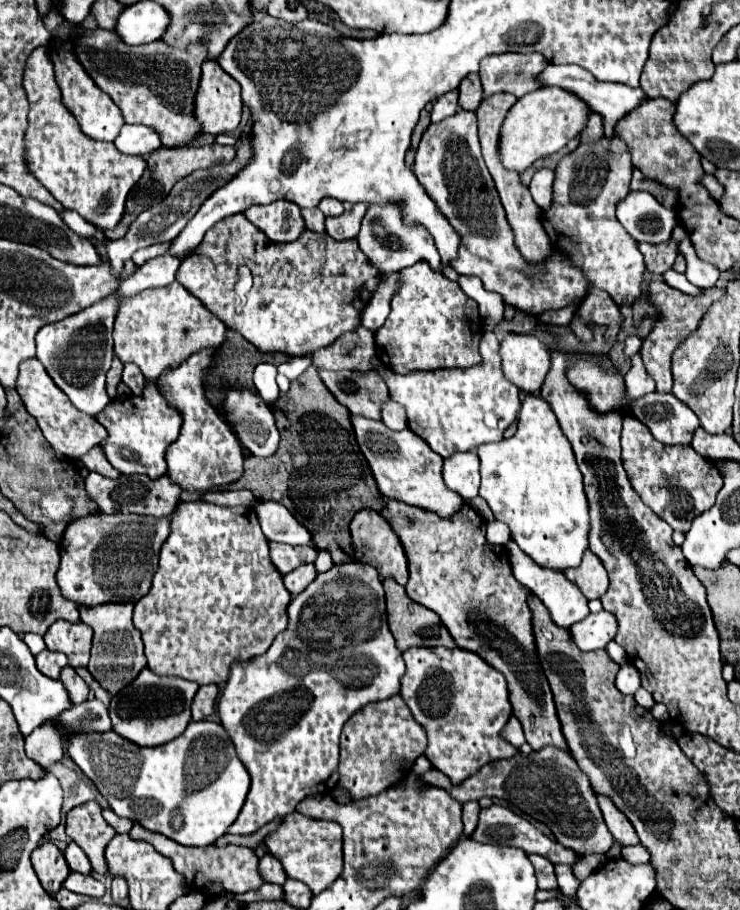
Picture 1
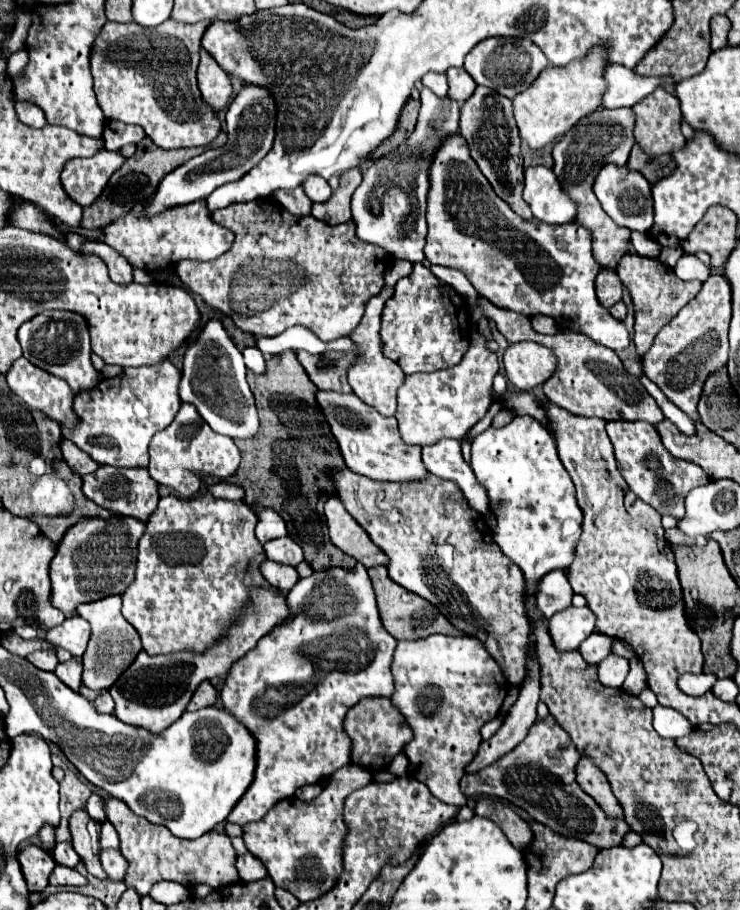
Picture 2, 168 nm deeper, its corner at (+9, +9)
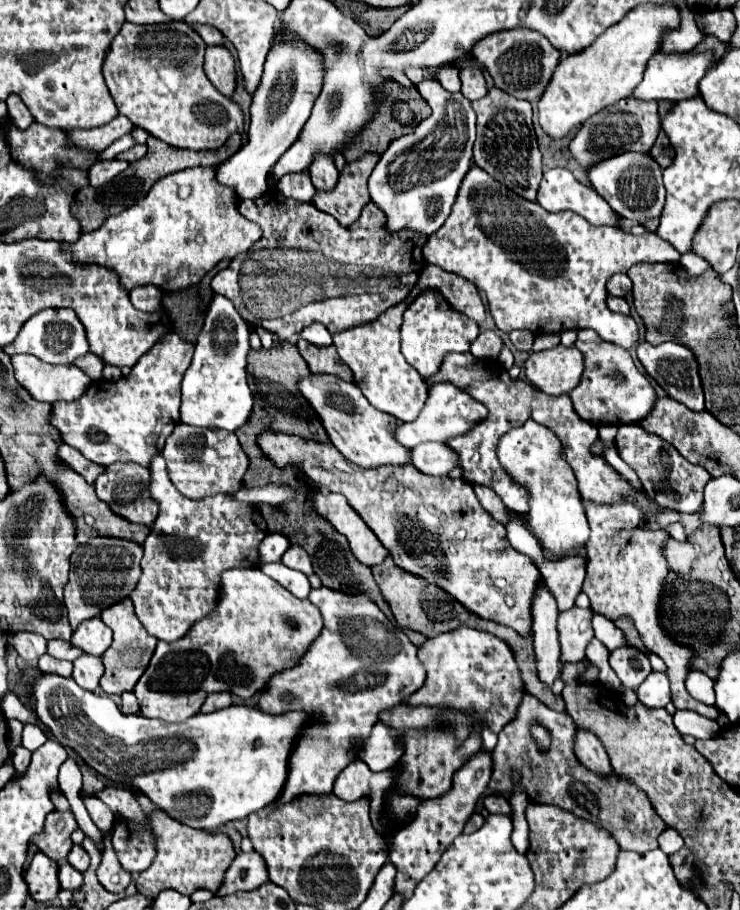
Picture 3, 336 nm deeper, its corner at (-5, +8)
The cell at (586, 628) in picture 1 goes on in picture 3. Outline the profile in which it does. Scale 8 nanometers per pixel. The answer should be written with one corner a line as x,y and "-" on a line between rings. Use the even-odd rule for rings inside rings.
572,607
560,613
558,619
560,631
560,659
562,663
578,663
584,661
584,649
588,641
594,637
592,629
592,613
590,609

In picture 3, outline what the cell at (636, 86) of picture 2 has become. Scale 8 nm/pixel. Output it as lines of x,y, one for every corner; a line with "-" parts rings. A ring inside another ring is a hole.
688,51
688,53
656,53
646,65
642,83
634,89
634,99
640,99
640,101
650,101
650,99
660,101
662,97
690,99
690,97
694,97
698,93
696,83
716,63
718,63
718,59
716,59
716,55
712,55
712,51
700,51
700,53
694,53
694,51

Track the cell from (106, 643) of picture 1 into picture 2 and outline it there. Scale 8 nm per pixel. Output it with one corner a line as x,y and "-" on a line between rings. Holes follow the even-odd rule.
110,596
110,598
102,598
98,602
86,602
86,604
78,606
78,610
76,610
76,614
82,616
84,620
88,620
92,626
92,636
90,636
88,648
84,652
84,658
82,658
82,664
84,664
82,682
84,682
84,686
88,686
92,690
110,688
116,682
116,678
134,662
134,658
142,650
140,636
132,628
132,624
126,622
126,618
120,612
120,606
122,606
122,598

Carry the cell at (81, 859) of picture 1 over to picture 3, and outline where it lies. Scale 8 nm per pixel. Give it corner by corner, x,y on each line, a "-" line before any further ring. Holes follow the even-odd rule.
74,845
72,851
68,853
68,863
70,863
74,869
78,869
80,873
84,873
84,871
88,869
90,857
88,857
88,853
86,853
80,845

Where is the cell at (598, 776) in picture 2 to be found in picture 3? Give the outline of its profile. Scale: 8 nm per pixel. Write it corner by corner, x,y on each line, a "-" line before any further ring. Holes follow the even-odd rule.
578,729
576,731
576,739
574,739
574,753
578,757
578,761
582,765
586,765
588,769
592,769
598,775
610,775
612,773
612,765
610,759
602,747
602,743
596,739
596,735

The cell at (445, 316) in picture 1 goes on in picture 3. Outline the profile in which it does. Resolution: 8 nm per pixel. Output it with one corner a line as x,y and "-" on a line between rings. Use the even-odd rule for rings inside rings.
424,291
404,313
402,325
402,353
406,361
422,375
430,377
440,369
446,353
464,353
470,349
472,341
478,337
478,325
466,315
452,311
438,291

